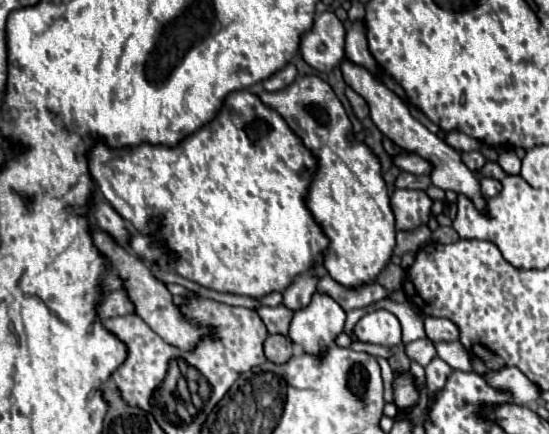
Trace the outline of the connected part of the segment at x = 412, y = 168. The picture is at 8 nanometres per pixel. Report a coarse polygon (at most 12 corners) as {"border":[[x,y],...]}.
{"border":[[402,152],[392,162],[410,174],[428,174],[428,162]]}

